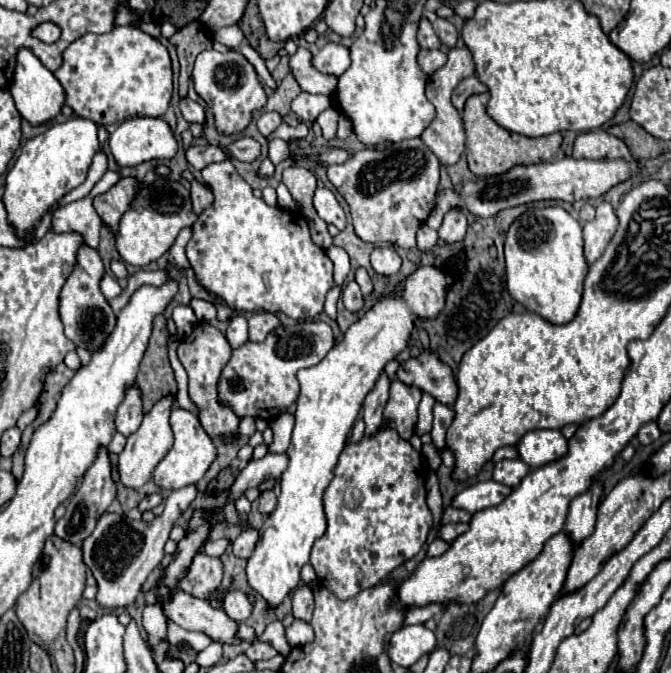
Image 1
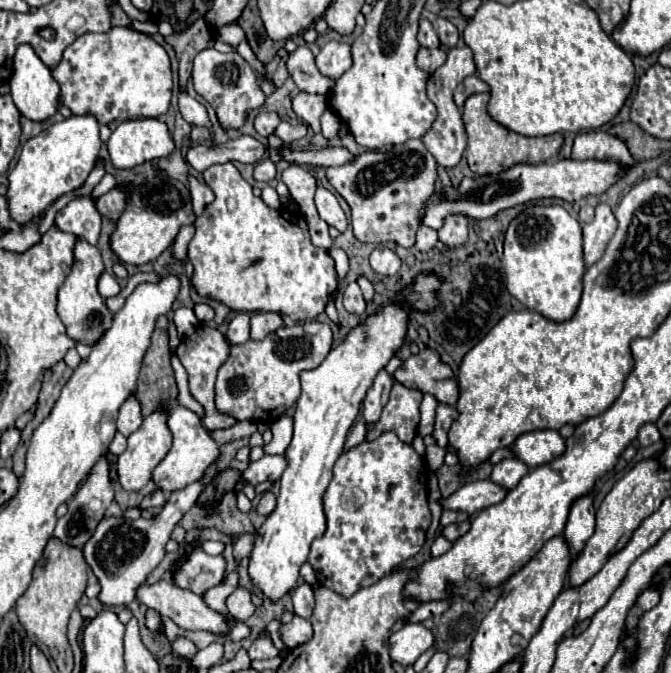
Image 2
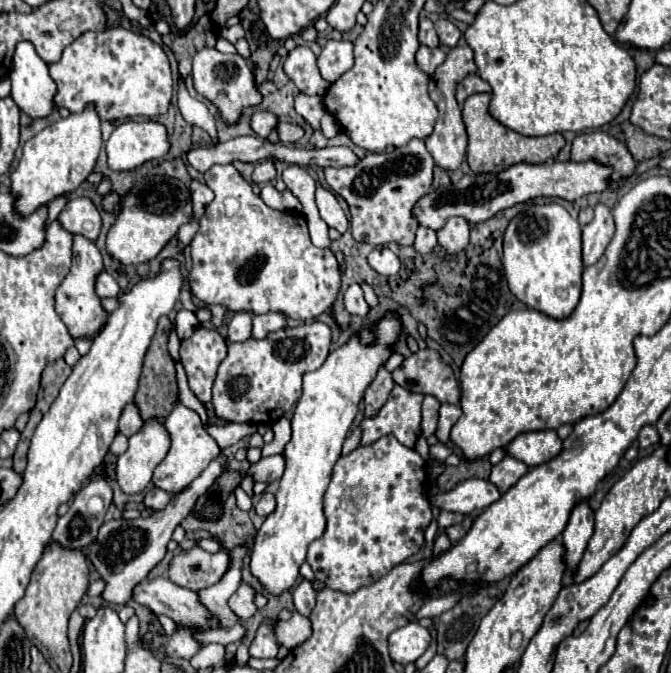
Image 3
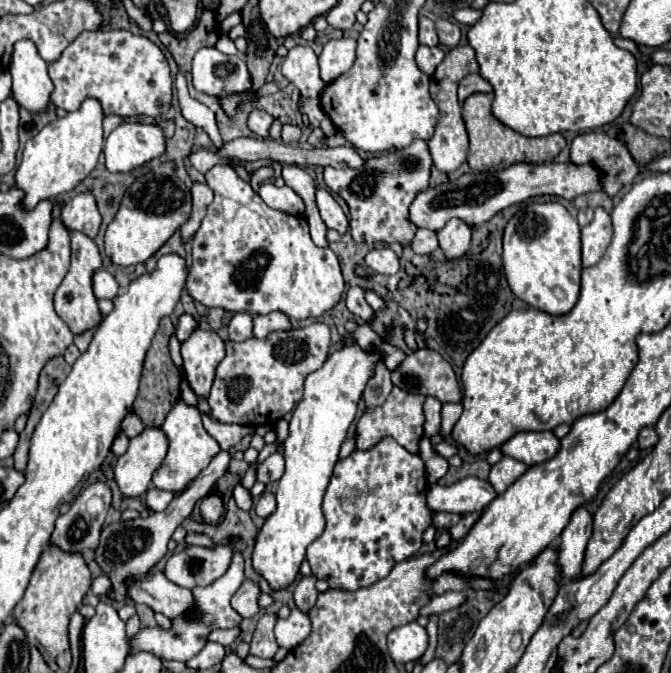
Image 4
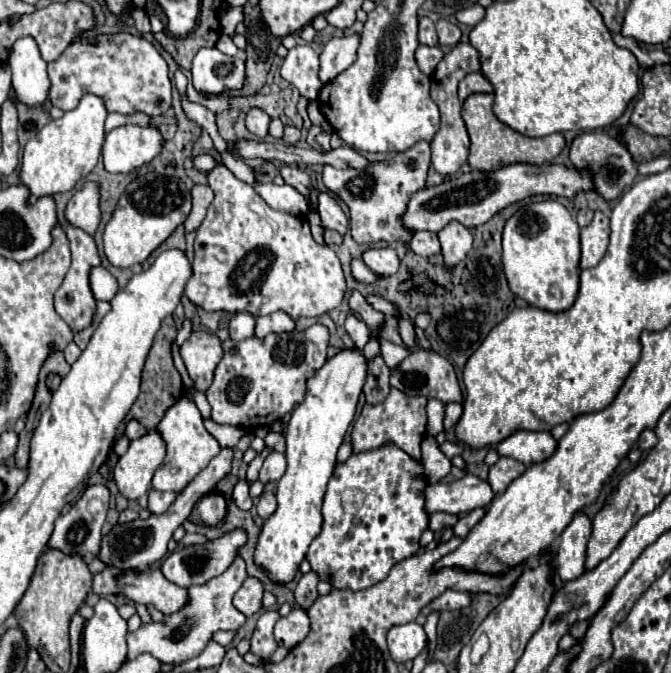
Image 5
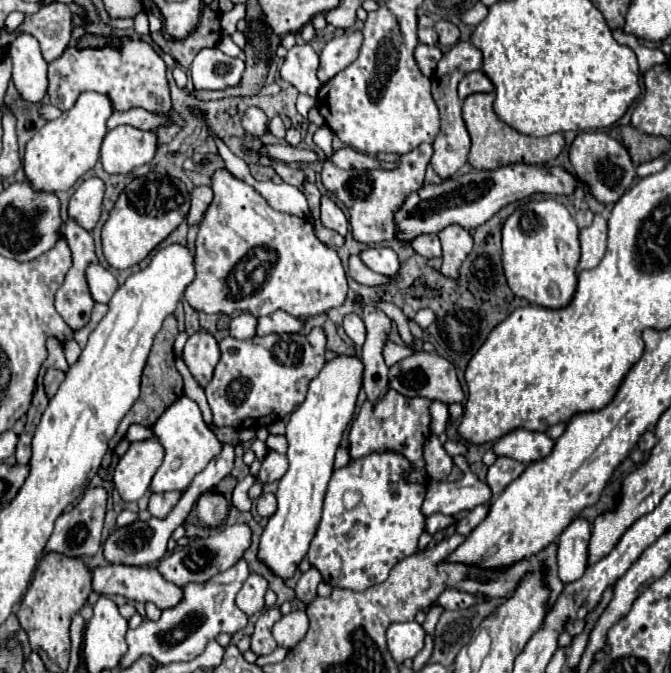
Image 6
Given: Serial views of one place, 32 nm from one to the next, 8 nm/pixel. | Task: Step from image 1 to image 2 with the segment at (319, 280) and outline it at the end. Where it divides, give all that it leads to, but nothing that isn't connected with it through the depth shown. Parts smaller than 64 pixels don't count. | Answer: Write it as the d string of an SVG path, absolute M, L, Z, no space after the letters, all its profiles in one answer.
M226 162L226 164L214 164L214 166L206 168L206 170L202 172L202 176L204 176L204 182L212 188L212 192L214 192L216 198L214 198L214 202L212 202L210 206L206 206L204 214L196 218L196 222L194 222L194 226L196 226L196 234L194 234L194 238L190 240L190 244L188 244L188 260L190 260L192 266L194 266L192 282L194 282L194 286L196 286L196 290L198 290L198 294L200 294L200 296L214 298L214 300L226 304L226 306L228 306L230 310L234 310L234 312L250 312L250 314L254 314L254 312L282 312L282 314L290 316L290 318L296 320L296 322L302 322L302 320L306 320L306 318L312 320L312 318L316 318L318 314L322 314L324 308L326 308L326 302L328 302L328 294L334 292L334 290L338 288L338 280L336 280L334 260L328 256L328 252L326 252L324 248L316 248L316 246L312 246L304 216L302 216L300 212L276 210L276 208L266 206L262 198L254 196L252 186L240 176L240 172L234 168L232 162Z

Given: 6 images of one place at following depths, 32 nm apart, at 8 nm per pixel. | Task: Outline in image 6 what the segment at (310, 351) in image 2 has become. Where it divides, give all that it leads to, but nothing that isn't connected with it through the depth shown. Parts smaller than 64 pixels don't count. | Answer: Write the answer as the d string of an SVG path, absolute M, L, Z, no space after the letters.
M312 328L308 334L268 334L248 340L224 338L220 342L220 362L214 370L212 382L206 386L208 404L212 408L216 426L262 428L282 420L296 404L304 402L308 382L320 372L326 362L326 332Z

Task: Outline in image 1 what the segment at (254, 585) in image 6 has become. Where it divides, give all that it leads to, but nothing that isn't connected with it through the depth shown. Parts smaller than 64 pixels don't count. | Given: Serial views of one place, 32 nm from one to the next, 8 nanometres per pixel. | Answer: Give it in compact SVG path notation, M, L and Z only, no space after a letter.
M234 590L234 592L228 592L224 596L224 602L222 602L222 610L236 622L244 622L250 612L252 612L252 604L248 602L248 596L240 590Z

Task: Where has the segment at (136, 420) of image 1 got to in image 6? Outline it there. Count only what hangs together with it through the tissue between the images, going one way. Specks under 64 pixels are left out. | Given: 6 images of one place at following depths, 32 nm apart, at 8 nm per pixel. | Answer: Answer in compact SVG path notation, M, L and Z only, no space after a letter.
M130 424L128 434L126 434L126 438L128 438L130 442L146 440L146 438L150 438L150 436L152 436L152 430L150 430L150 428L146 428L146 426L136 426L136 424Z

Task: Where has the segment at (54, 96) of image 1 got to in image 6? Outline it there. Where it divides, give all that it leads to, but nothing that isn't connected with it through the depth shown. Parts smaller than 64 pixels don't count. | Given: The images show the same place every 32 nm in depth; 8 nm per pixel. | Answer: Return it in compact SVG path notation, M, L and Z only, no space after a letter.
M20 34L10 46L10 60L12 60L12 66L14 66L12 82L14 82L16 90L18 90L18 94L22 96L22 100L32 102L32 104L42 102L42 98L48 92L48 76L46 76L46 60L40 54L38 40L34 36L30 36L30 34Z

